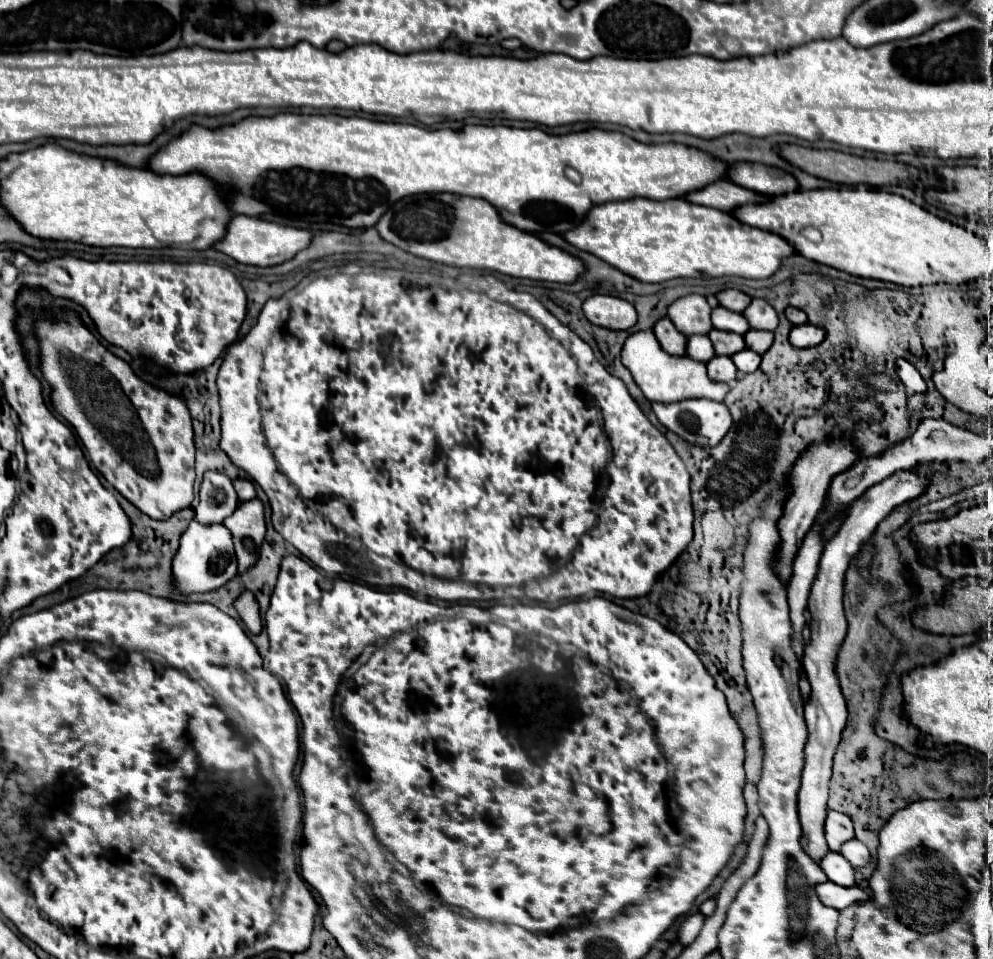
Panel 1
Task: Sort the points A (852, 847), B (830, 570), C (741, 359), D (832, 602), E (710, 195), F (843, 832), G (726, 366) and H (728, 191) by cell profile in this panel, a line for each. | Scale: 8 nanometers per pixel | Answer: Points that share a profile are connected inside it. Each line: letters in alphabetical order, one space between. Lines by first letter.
A
B D
C
E H
F
G

